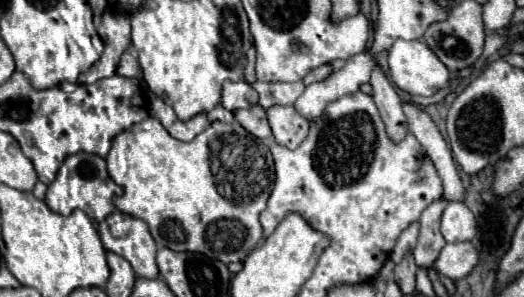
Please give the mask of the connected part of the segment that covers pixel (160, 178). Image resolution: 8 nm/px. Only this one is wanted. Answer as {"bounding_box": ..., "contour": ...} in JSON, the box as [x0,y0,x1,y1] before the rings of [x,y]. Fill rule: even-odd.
{"bounding_box":[106,117,274,265],"contour":[[[146,117],[112,139],[112,149],[106,155],[106,163],[112,181],[124,189],[122,197],[114,199],[114,205],[122,213],[142,219],[154,241],[162,247],[172,251],[202,253],[228,265],[232,261],[244,261],[244,257],[248,257],[248,253],[262,239],[258,215],[264,211],[274,187],[274,163],[266,141],[252,137],[236,121],[214,121],[198,137],[184,143],[170,137],[158,119]]]}

